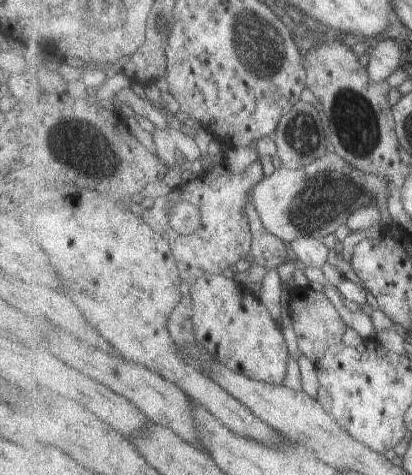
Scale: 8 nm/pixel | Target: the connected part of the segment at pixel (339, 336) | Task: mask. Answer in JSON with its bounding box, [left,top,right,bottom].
[290,285,349,366]

